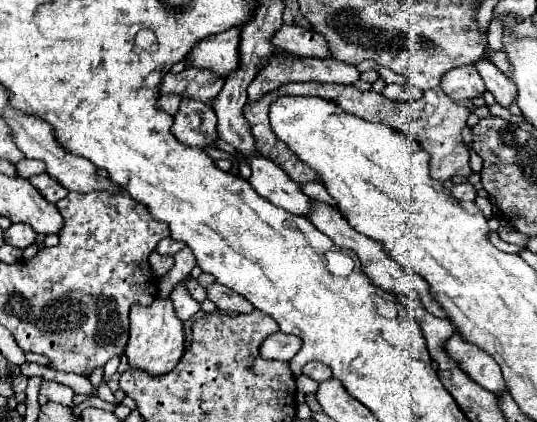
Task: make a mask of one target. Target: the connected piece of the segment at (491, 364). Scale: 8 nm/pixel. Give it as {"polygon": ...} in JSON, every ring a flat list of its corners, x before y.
{"polygon":[[452,334,452,338,448,338,448,342,444,344,444,350,450,358,454,358,454,362,458,362,460,370,466,372,482,388,494,394,504,390,500,366,488,352,480,350,476,344,464,340,460,334]]}

